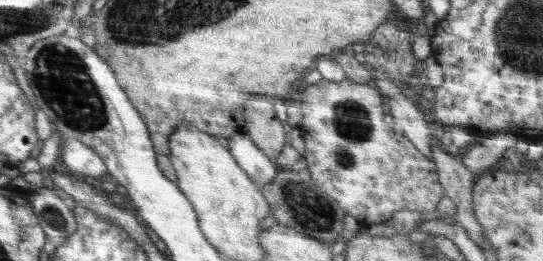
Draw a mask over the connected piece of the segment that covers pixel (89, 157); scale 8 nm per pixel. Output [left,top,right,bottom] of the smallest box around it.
[61,138,107,179]

